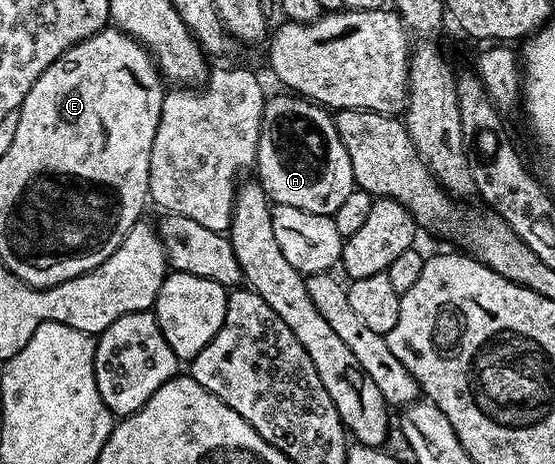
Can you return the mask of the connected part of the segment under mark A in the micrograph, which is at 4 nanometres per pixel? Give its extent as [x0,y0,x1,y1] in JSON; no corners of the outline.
[255,92,354,215]

